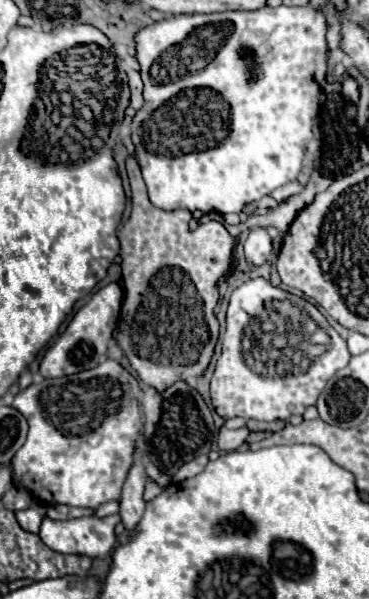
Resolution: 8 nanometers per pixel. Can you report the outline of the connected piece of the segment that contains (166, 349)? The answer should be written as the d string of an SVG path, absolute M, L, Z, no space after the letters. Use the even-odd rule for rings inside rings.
M133 157L127 159L127 175L133 191L133 211L129 221L119 229L117 237L121 241L121 269L123 269L123 289L125 299L121 307L117 343L127 355L131 367L137 371L143 383L151 385L159 393L171 387L175 381L187 381L189 377L201 377L209 367L213 349L219 337L219 321L213 313L219 301L217 281L231 273L231 259L235 239L227 233L225 225L219 221L207 221L195 231L189 229L189 219L193 217L187 209L163 211L155 207L147 197L147 187L141 177L139 165Z

